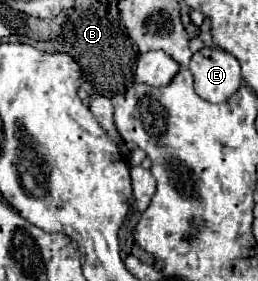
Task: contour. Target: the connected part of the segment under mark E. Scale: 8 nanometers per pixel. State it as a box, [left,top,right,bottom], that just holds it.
[190,47,242,103]

